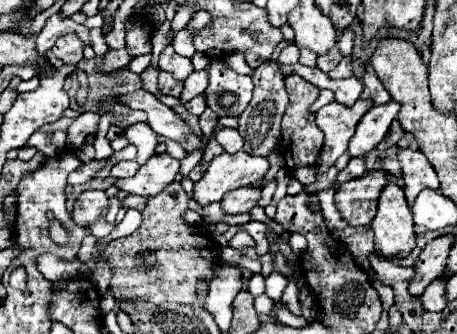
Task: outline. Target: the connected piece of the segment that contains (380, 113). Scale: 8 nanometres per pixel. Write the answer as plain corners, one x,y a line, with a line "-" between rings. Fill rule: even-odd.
394,99
384,105
374,105
356,125
356,133
348,145
350,157
362,157
372,151
388,133
388,127
396,119
398,111
400,105

